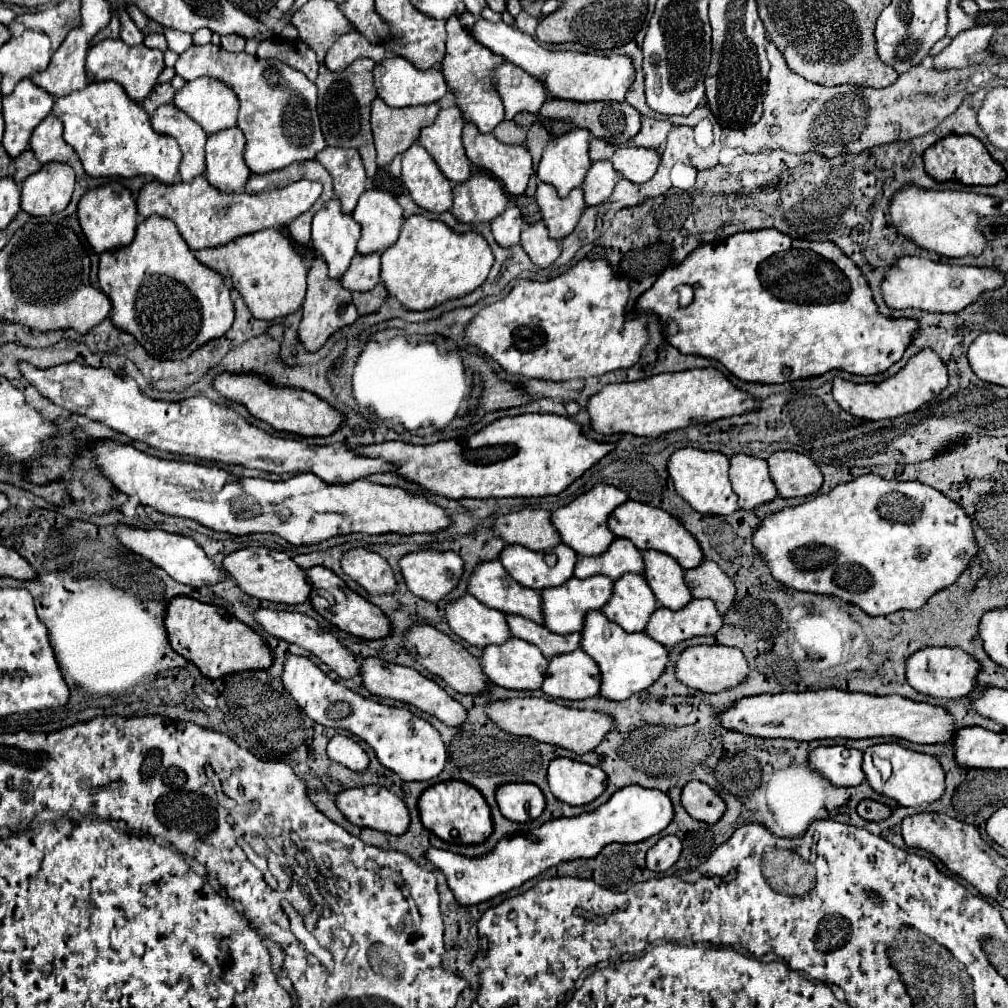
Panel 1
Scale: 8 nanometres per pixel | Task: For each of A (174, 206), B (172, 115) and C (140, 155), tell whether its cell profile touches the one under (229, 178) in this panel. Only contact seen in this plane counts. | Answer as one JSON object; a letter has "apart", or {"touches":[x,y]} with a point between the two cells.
{"A":{"touches":[221,189]},"B":{"touches":[204,154]},"C":"apart"}

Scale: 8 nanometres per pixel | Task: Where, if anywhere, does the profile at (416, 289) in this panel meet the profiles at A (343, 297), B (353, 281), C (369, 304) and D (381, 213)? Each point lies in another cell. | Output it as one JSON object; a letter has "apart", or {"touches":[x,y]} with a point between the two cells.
{"A":"apart","B":{"touches":[380,266]},"C":{"touches":[385,288]},"D":{"touches":[397,238]}}

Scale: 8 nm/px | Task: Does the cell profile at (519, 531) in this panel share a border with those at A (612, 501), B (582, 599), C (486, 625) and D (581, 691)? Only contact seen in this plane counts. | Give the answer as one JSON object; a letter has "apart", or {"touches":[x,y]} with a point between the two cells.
{"A":{"touches":[553,528]},"B":"apart","C":"apart","D":"apart"}

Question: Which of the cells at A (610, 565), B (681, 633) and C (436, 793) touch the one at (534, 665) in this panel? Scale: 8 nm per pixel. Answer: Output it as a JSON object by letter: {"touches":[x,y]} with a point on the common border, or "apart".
{"A":"apart","B":"apart","C":"apart"}

